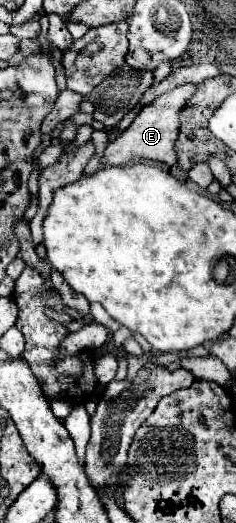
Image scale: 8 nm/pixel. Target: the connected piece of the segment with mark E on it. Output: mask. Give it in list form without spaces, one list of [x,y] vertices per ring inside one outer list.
[[[186,83],[186,85],[180,85],[180,87],[172,89],[168,95],[162,95],[152,105],[144,107],[140,111],[140,115],[134,119],[134,123],[116,141],[112,141],[106,147],[104,157],[100,159],[102,167],[110,167],[110,165],[130,165],[136,159],[160,161],[160,163],[166,163],[168,167],[176,165],[174,141],[178,137],[178,127],[180,127],[178,115],[180,115],[180,109],[184,107],[184,103],[190,99],[190,95],[194,95],[194,91],[196,91],[196,85]]]

